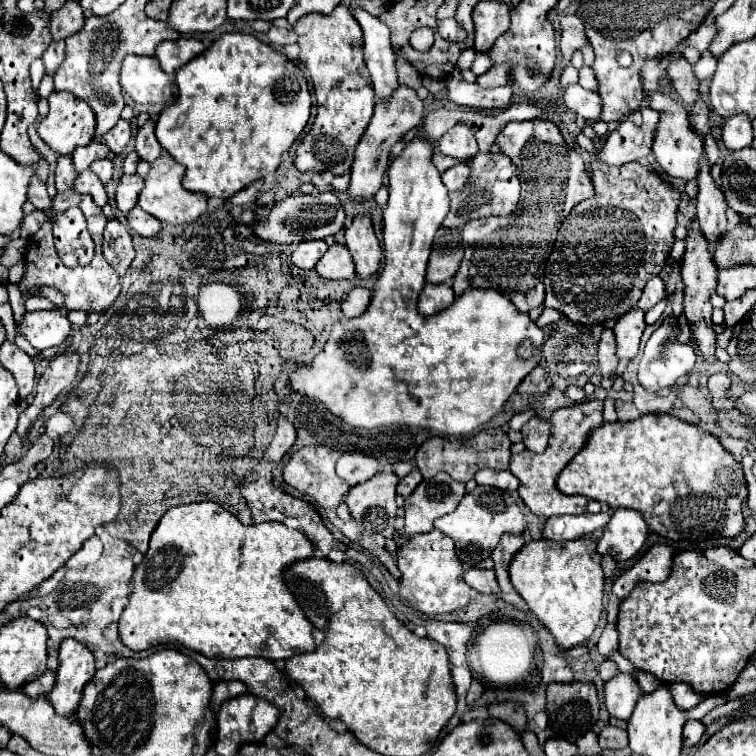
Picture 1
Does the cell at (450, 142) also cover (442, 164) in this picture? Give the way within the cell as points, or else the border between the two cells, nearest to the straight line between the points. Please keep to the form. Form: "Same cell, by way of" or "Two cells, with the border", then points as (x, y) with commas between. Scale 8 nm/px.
Two cells, with the border (435, 149), (438, 149), (439, 151), (441, 151), (441, 153), (444, 153), (449, 157), (454, 157), (455, 159), (457, 159), (458, 162)

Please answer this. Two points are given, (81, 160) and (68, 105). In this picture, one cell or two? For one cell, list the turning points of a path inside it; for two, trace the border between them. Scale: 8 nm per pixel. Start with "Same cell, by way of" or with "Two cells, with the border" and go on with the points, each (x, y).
Two cells, with the border (71, 154), (73, 154), (73, 151), (76, 150), (77, 147), (88, 145), (96, 139)

